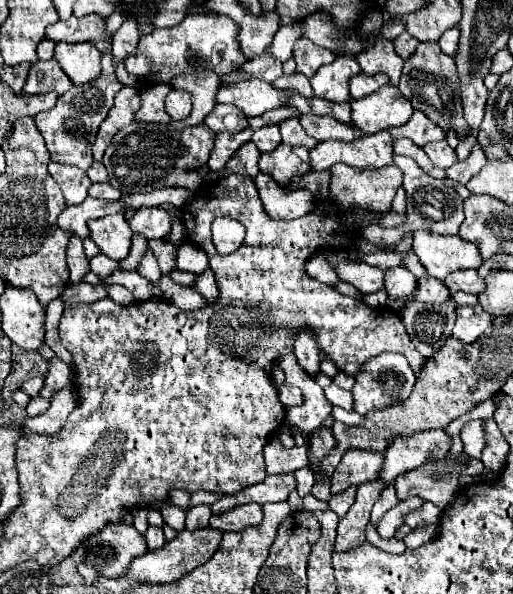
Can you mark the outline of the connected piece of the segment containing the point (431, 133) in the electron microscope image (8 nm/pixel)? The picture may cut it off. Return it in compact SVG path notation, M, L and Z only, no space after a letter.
M414 112L412 118L406 124L402 124L398 128L390 128L388 132L392 134L394 140L408 138L416 146L424 146L424 144L428 144L432 140L444 140L446 138L444 132L440 132L440 128L436 124L432 124L422 112Z

